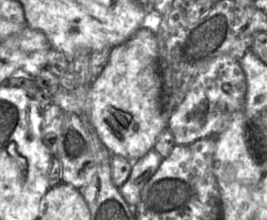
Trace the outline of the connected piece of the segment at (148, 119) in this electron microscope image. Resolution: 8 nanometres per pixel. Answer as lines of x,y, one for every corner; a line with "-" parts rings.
140,28
127,41
111,49
106,66
88,88
88,100
90,122
112,154
136,161
153,149
158,135
167,127
168,115
162,105
157,36
150,28

